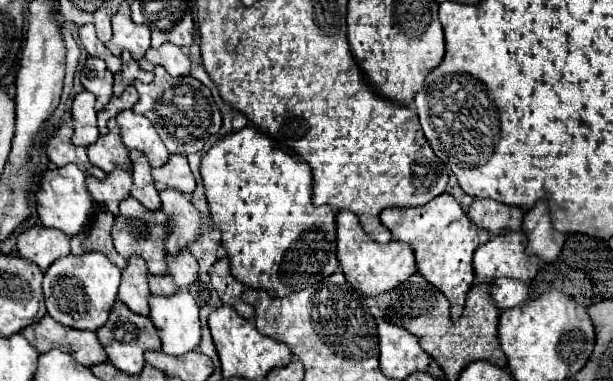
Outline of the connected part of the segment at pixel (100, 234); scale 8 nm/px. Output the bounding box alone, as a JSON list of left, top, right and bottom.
[70,209,126,269]

